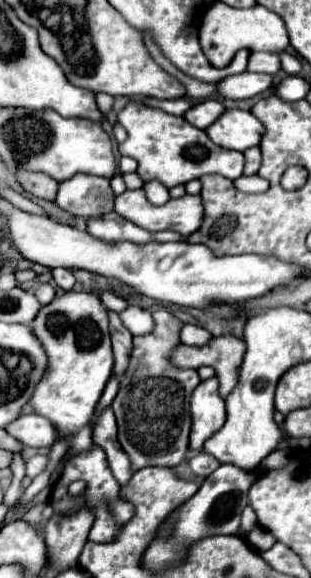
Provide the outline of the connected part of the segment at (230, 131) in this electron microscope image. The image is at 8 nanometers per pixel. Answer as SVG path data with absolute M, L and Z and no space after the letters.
M228 109L214 125L206 129L206 133L220 147L246 151L260 145L264 125L250 111Z

